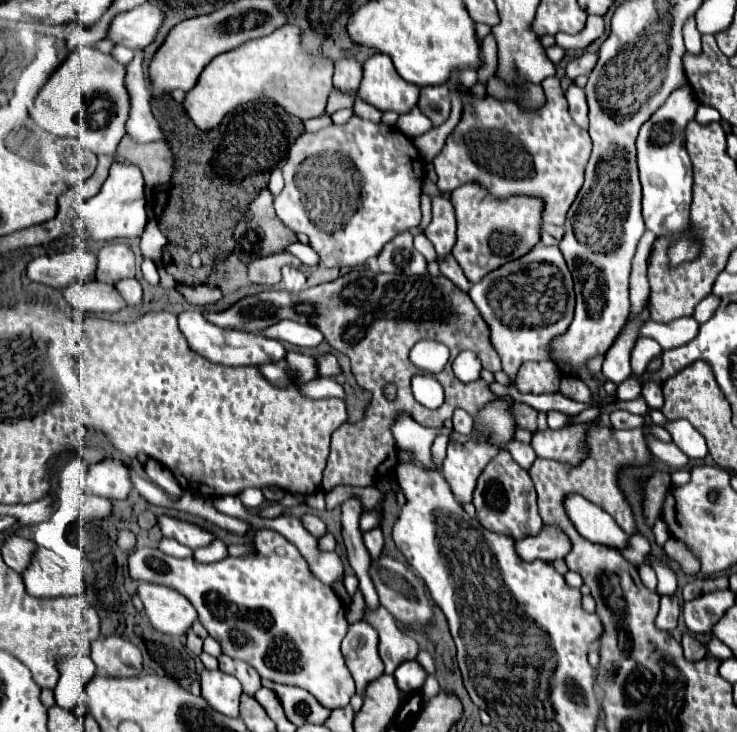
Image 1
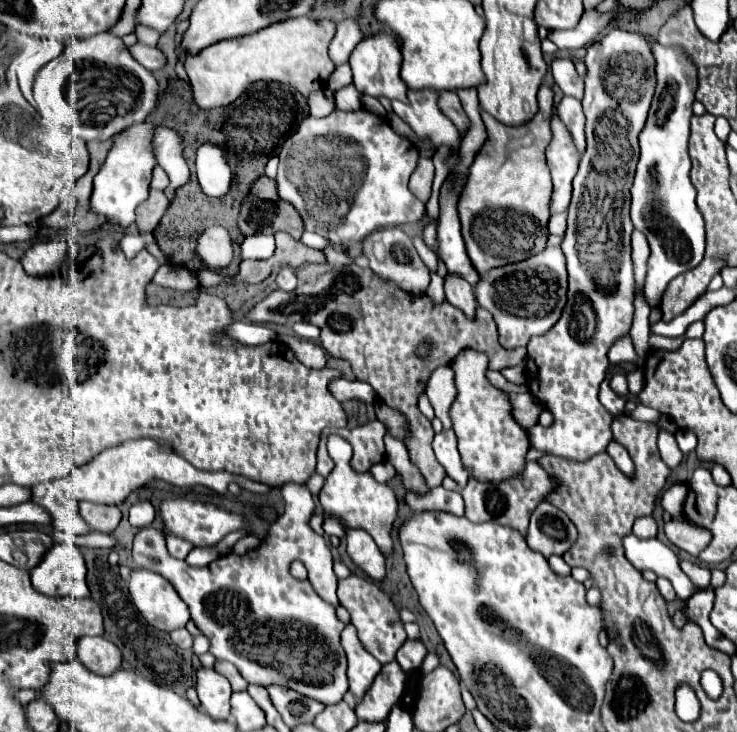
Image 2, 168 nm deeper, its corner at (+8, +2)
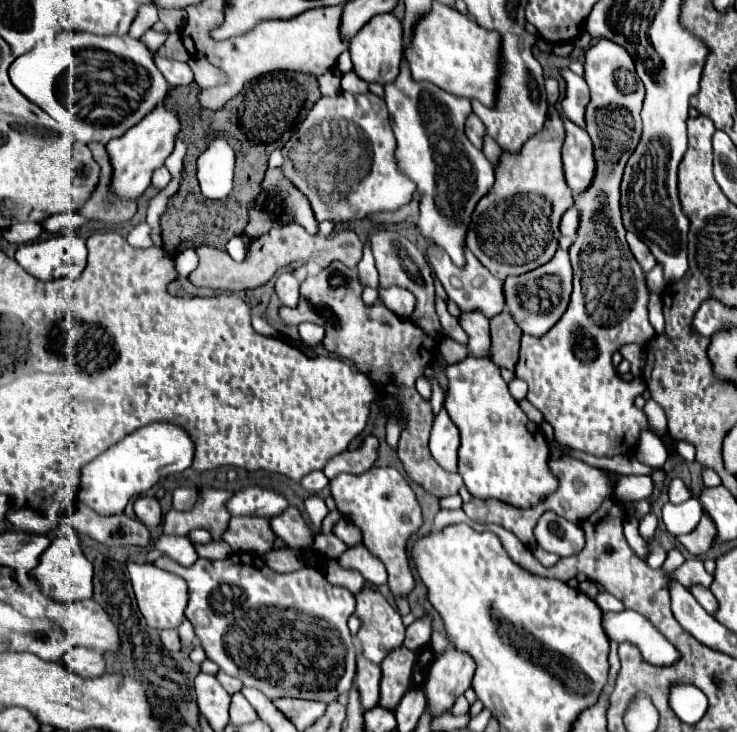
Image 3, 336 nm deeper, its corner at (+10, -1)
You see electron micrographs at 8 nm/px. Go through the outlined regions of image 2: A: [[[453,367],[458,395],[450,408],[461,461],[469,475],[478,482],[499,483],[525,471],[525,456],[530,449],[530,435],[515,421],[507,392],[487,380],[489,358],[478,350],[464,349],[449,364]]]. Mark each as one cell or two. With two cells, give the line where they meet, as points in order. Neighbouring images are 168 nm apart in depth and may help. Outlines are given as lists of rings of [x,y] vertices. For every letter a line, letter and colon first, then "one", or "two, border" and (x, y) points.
A: one

